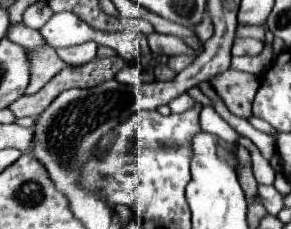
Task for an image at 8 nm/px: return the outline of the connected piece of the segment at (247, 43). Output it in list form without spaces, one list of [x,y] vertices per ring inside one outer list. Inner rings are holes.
[[[237,38],[233,42],[233,56],[257,56],[263,50],[263,42],[253,38]]]

